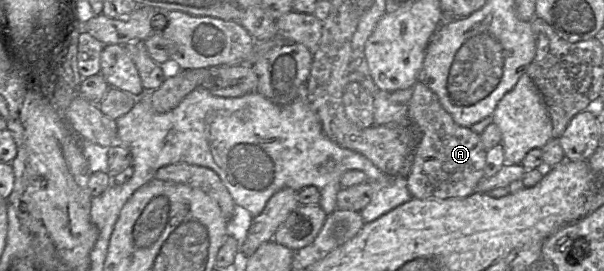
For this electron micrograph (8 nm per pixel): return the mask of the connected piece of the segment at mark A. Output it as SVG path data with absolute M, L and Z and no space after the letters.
M419 80L413 86L407 107L410 121L421 131L421 139L412 152L411 169L406 178L412 198L461 198L475 192L478 182L484 177L487 153L480 135L470 127L455 123L437 95L423 81Z

